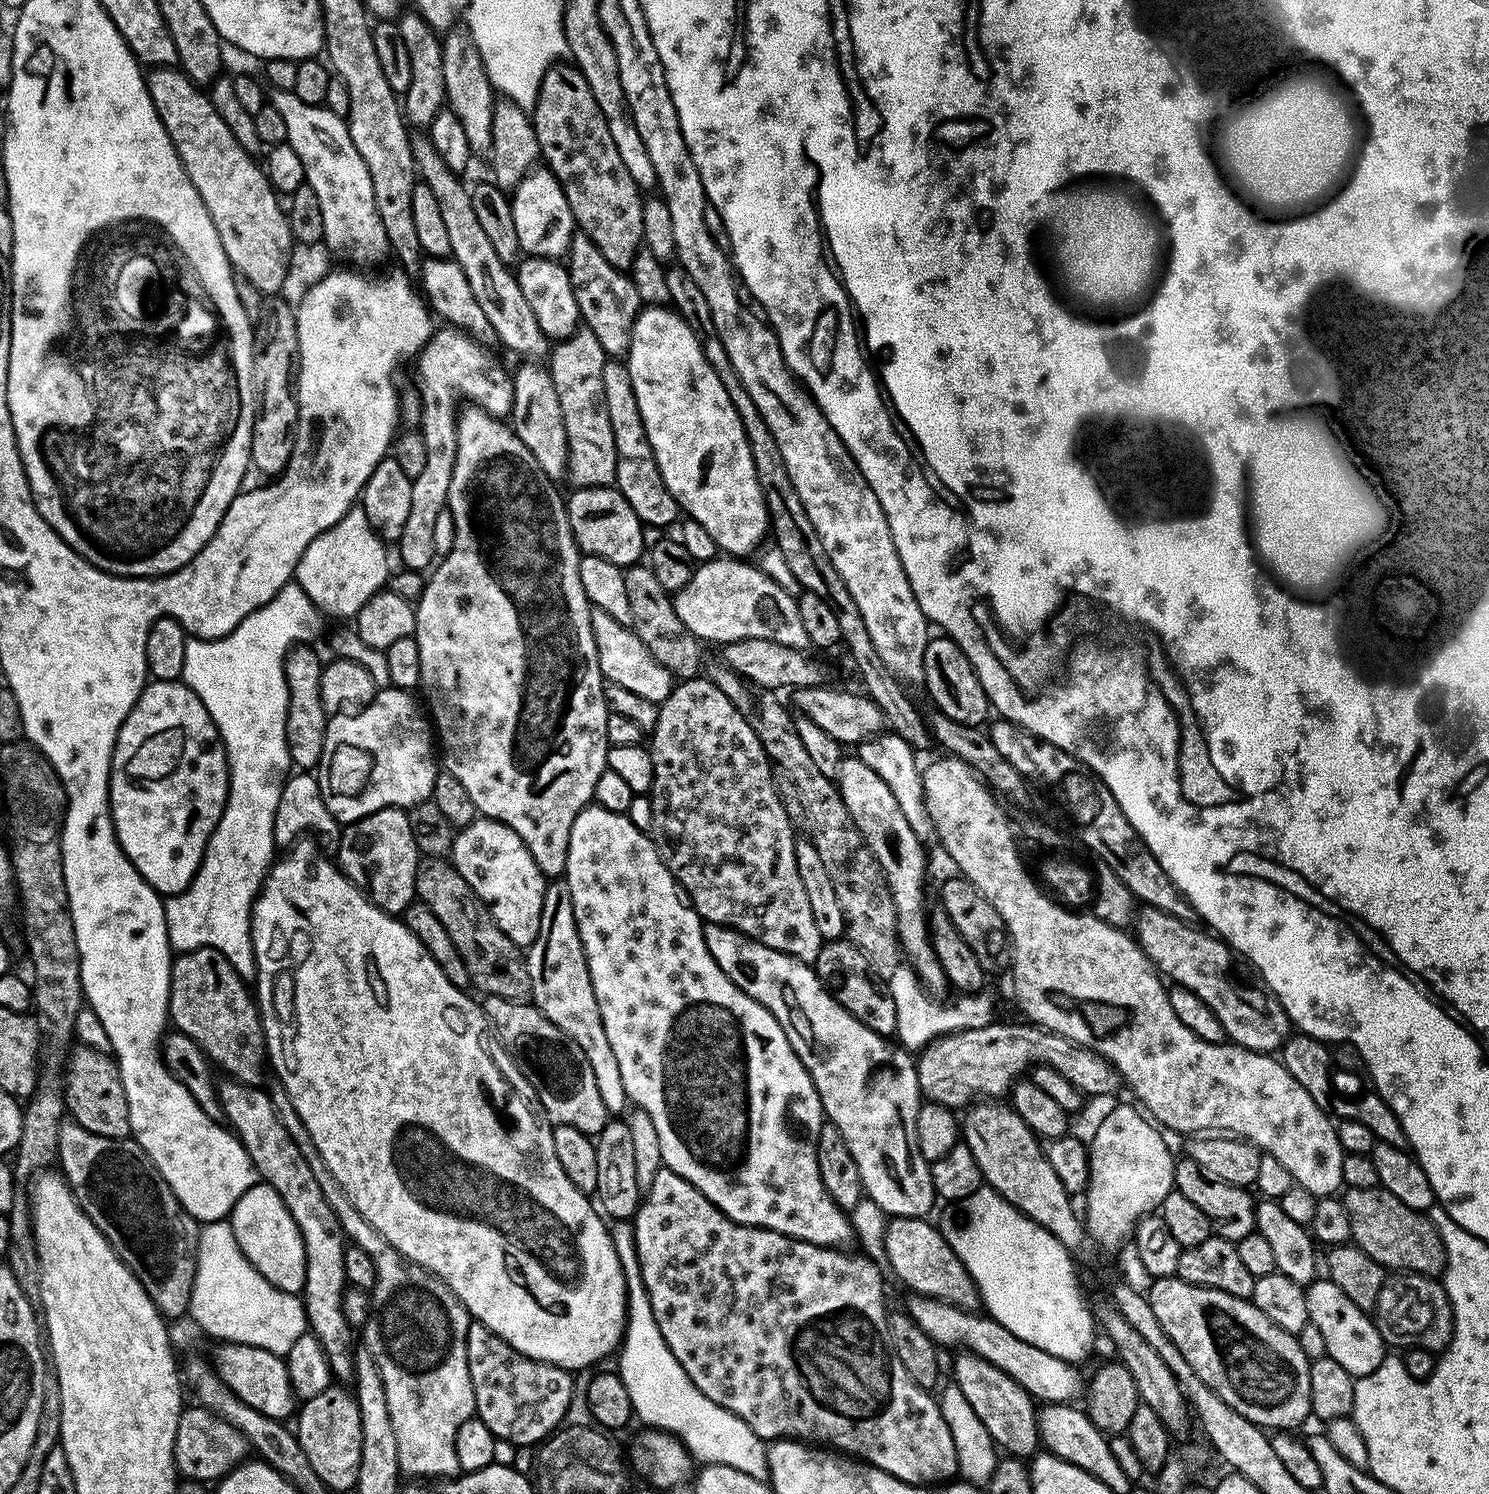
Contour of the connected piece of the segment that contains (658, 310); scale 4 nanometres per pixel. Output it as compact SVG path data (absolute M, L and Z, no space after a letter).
M644 306L636 316L636 321L630 334L630 346L626 353L626 363L630 382L634 386L634 398L638 398L638 410L642 414L644 429L648 435L648 441L652 447L652 453L656 459L658 470L670 490L670 494L675 498L677 505L681 509L688 511L687 515L696 520L714 538L717 549L721 553L727 554L732 558L748 558L752 551L759 549L765 543L766 537L770 532L770 521L768 519L768 507L762 494L762 486L758 486L758 474L754 474L754 458L750 454L748 439L744 433L744 427L740 421L740 416L734 410L734 402L730 402L728 393L729 385L720 381L718 373L712 369L712 364L708 361L708 356L704 353L704 348L700 345L701 337L679 315L679 313L668 306Z

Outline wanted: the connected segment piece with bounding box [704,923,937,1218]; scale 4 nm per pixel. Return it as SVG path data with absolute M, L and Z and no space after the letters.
M705 923L704 941L714 962L718 962L730 982L734 982L734 986L754 998L763 1008L768 1008L782 1026L794 1054L798 1054L802 1066L806 1066L818 1090L827 1123L842 1130L842 1138L846 1138L846 1146L850 1146L850 1154L854 1154L854 1162L858 1162L858 1174L862 1174L866 1196L876 1202L889 1217L927 1217L932 1208L932 1200L935 1201L937 1195L932 1189L929 1161L924 1160L918 1150L916 1119L922 1103L922 1093L915 1059L899 1043L879 1036L858 1022L858 1018L851 1016L827 992L815 971L802 961L795 960L785 952L767 948L762 942L752 940L726 924Z

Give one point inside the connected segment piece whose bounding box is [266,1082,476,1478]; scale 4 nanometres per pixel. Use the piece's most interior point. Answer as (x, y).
(416, 1333)

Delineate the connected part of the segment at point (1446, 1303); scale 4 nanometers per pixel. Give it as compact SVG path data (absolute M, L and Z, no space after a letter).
M1417 1272L1389 1275L1374 1309L1374 1323L1381 1338L1385 1345L1392 1347L1393 1344L1397 1350L1425 1348L1443 1353L1452 1341L1453 1319L1454 1305L1443 1283L1430 1276L1419 1276Z

